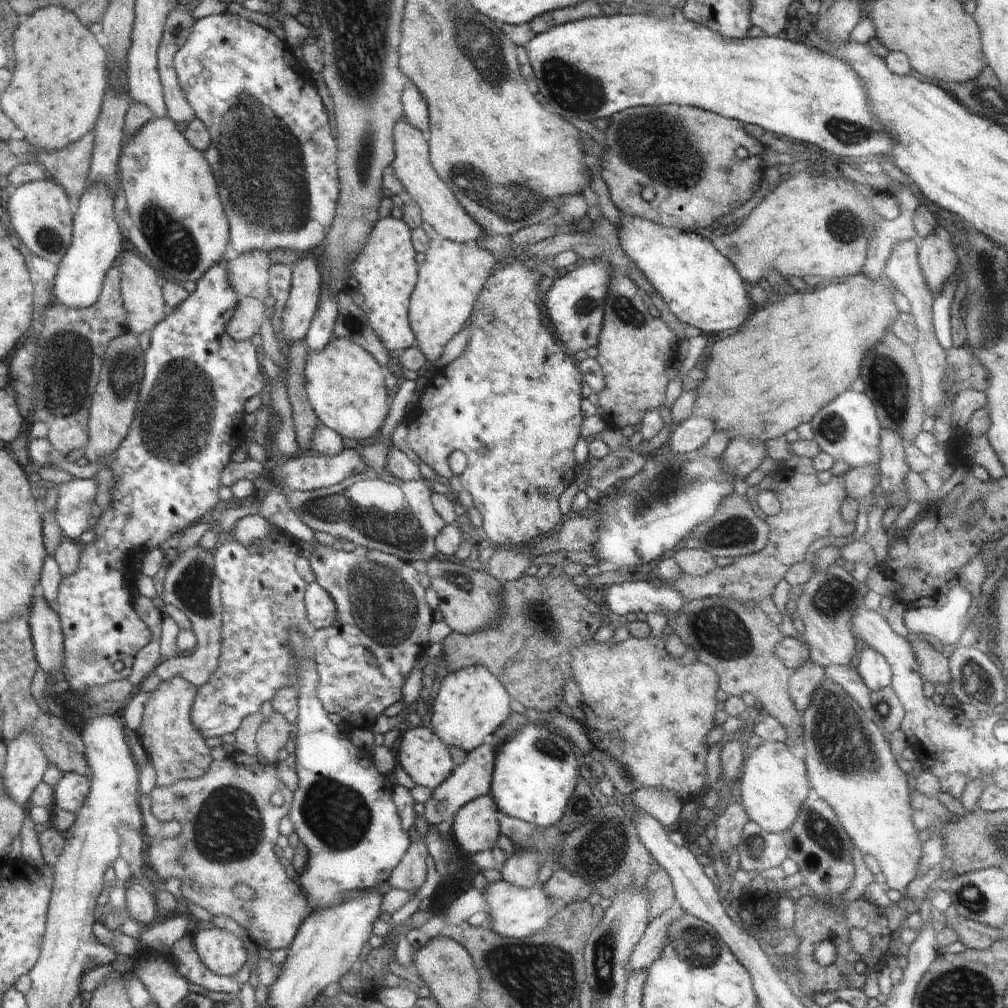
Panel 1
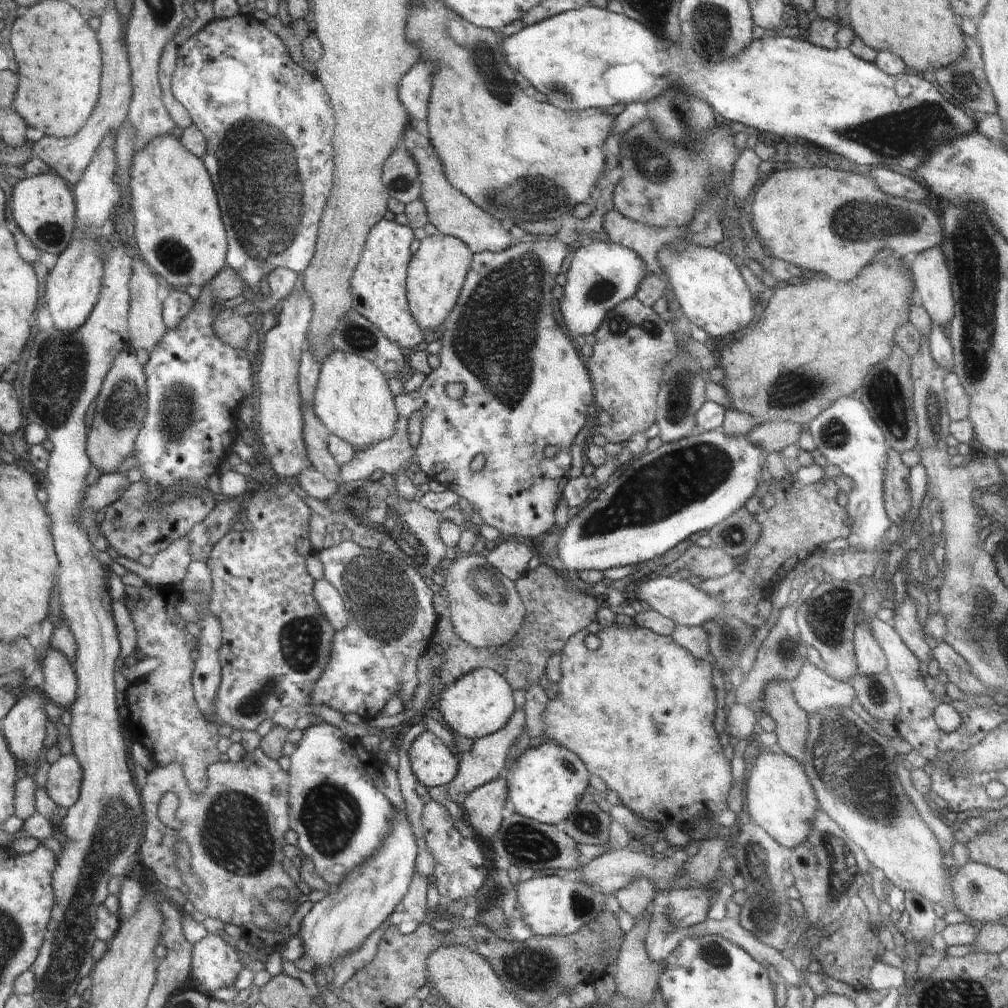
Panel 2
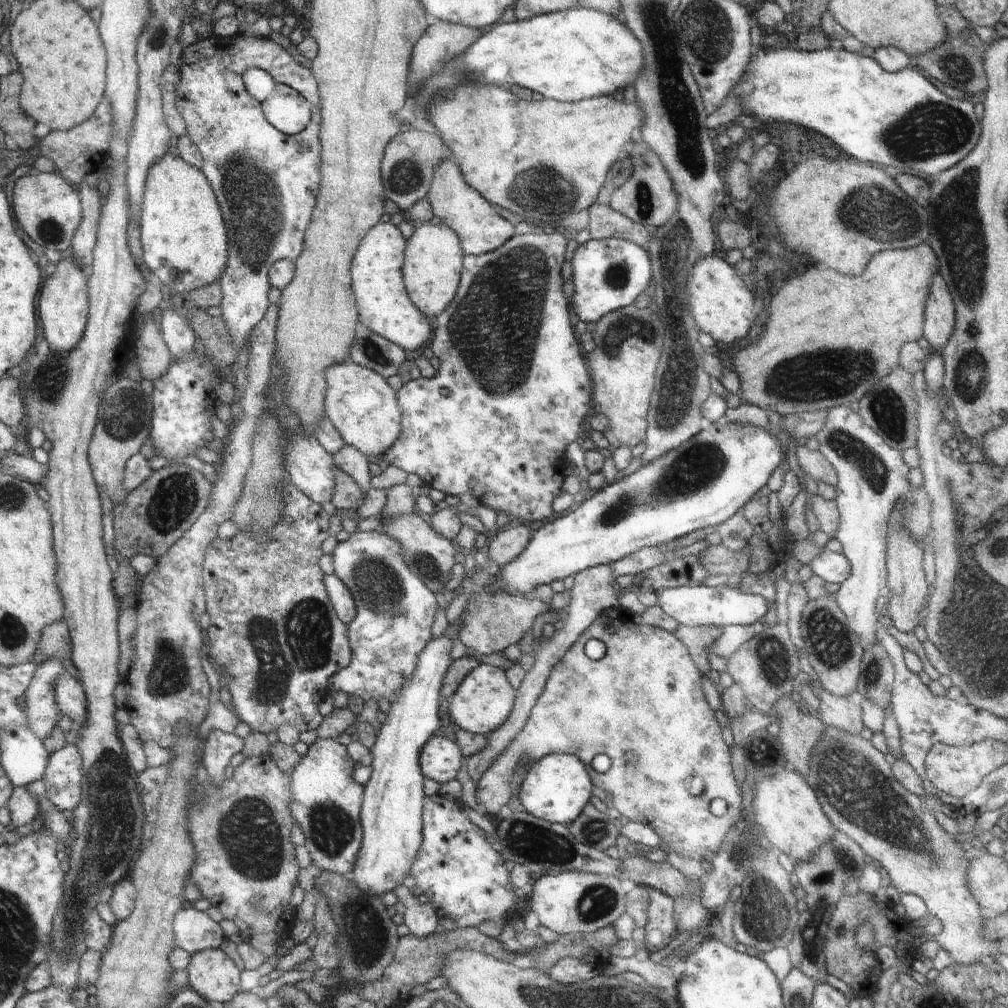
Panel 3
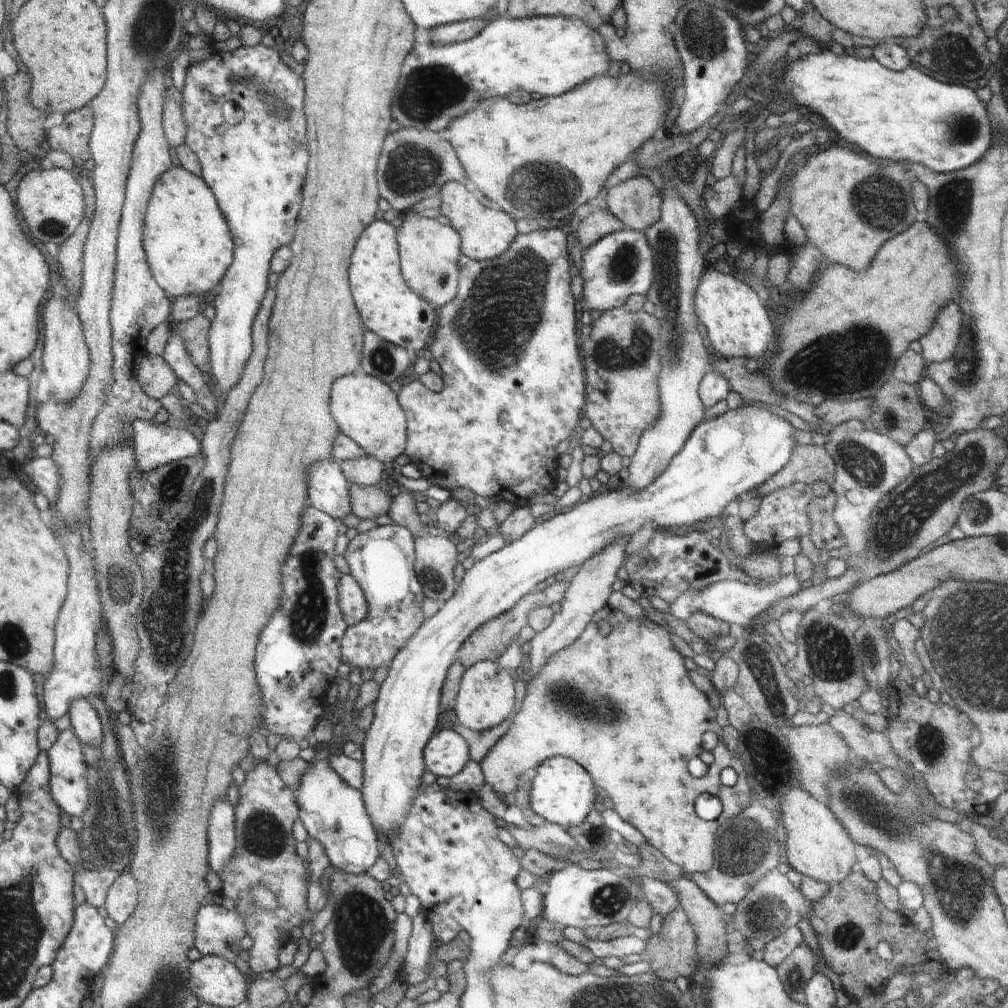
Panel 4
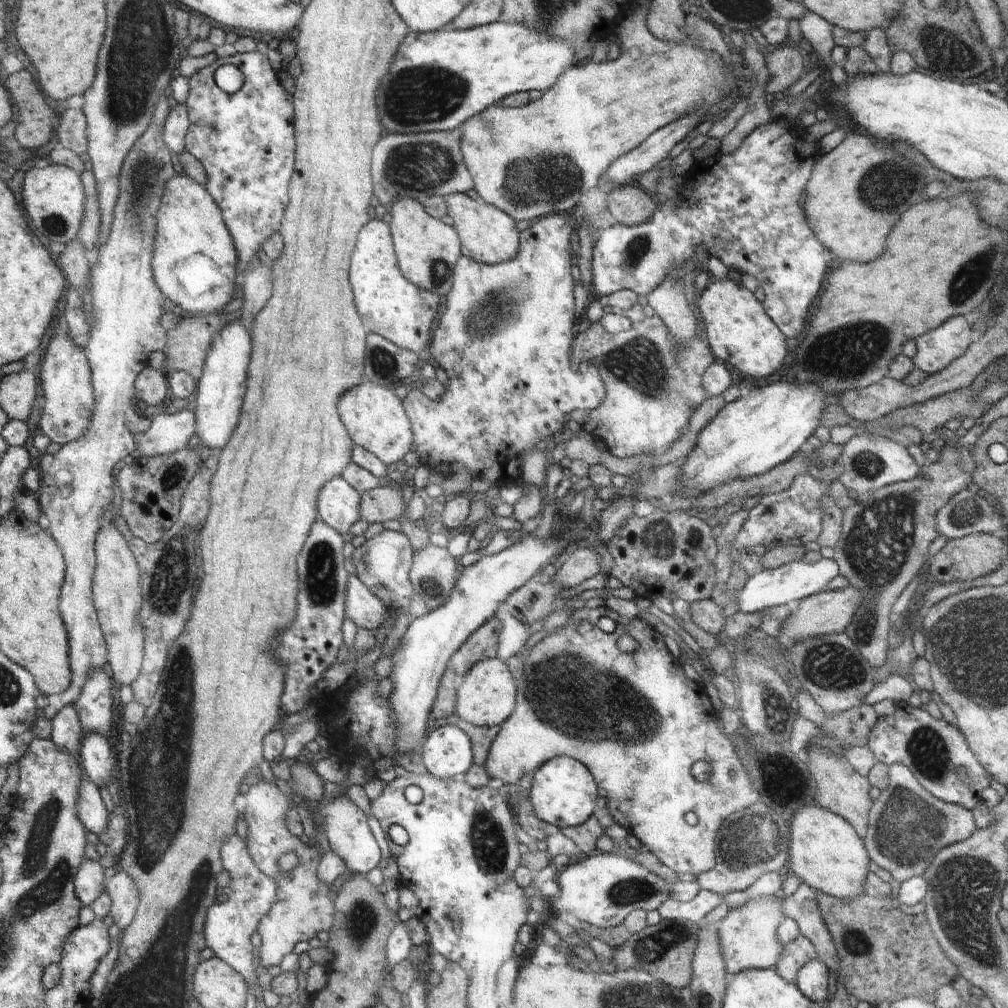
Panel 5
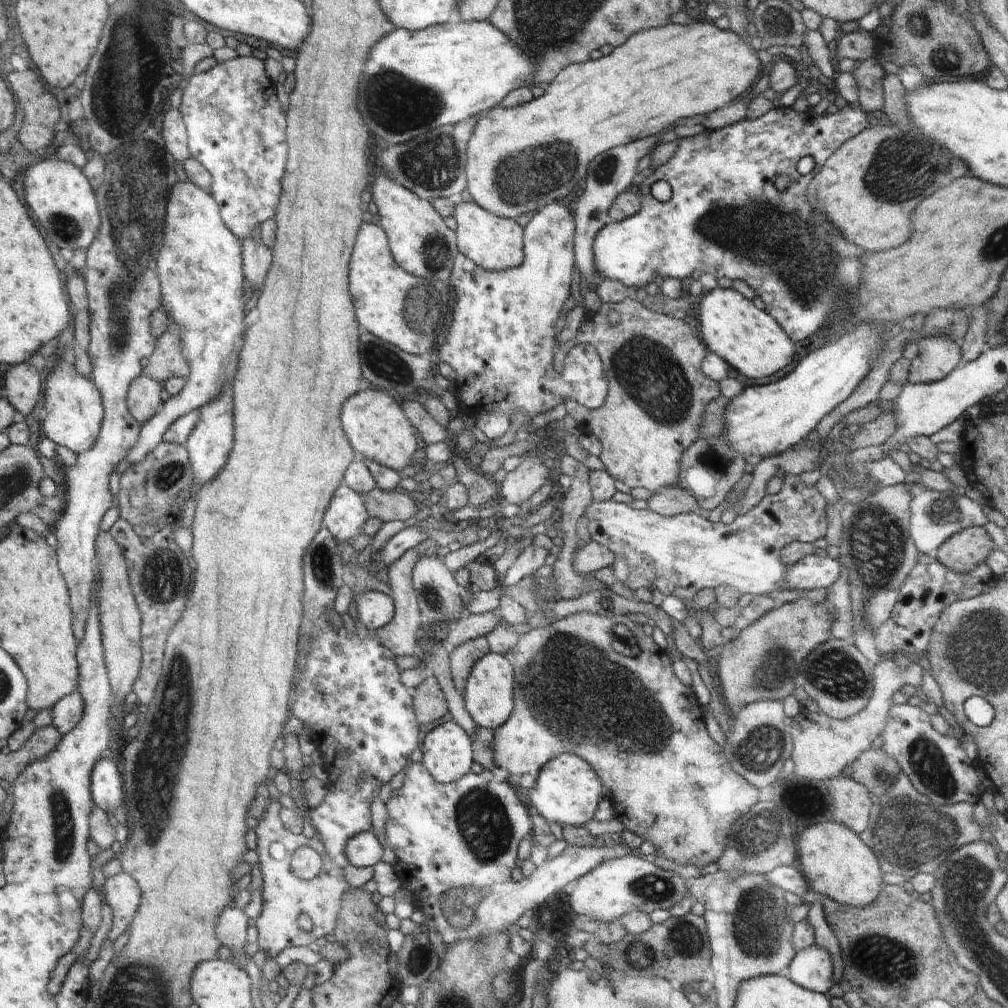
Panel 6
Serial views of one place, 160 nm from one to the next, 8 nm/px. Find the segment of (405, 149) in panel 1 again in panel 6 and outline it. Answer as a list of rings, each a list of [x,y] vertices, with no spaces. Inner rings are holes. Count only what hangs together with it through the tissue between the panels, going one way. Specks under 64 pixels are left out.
[[[460,202],[453,210],[457,222],[455,234],[460,253],[478,266],[489,271],[509,272],[525,262],[525,244],[522,244],[522,228],[514,219],[507,219],[492,214],[477,202]]]

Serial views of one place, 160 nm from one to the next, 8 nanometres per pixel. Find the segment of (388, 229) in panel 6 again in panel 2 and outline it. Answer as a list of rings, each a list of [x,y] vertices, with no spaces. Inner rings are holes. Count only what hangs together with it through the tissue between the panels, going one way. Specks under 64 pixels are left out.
[[[442,233],[427,236],[408,267],[408,304],[411,315],[422,330],[436,337],[454,310],[470,274],[474,252],[461,239]]]

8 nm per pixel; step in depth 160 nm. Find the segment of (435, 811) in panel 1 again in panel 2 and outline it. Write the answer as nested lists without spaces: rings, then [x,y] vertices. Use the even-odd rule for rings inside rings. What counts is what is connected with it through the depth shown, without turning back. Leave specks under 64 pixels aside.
[[[523,710],[514,713],[504,728],[489,736],[476,739],[468,752],[460,754],[458,757],[460,772],[448,784],[449,795],[452,801],[460,805],[463,797],[470,794],[475,788],[500,779],[504,775],[508,750],[525,729],[525,718],[526,715]]]

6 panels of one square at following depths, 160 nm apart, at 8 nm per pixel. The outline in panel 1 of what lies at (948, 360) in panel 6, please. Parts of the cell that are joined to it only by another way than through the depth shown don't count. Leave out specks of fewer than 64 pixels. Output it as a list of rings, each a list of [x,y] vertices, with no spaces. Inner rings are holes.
[[[941,223],[928,237],[917,239],[917,253],[926,282],[945,284],[954,278],[958,266],[958,258],[952,250],[950,230]]]

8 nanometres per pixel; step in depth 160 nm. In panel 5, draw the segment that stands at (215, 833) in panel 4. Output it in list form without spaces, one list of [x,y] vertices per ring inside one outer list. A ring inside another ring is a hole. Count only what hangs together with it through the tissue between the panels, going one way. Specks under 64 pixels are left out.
[[[230,836],[222,848],[220,848],[222,866],[228,872],[231,881],[228,885],[228,900],[224,903],[214,903],[207,908],[206,926],[203,935],[206,936],[206,946],[214,952],[215,956],[229,963],[237,970],[247,983],[256,985],[256,964],[254,963],[254,948],[252,934],[257,931],[260,919],[269,912],[277,901],[277,884],[266,876],[254,862],[248,852],[246,843],[240,840],[240,836]]]

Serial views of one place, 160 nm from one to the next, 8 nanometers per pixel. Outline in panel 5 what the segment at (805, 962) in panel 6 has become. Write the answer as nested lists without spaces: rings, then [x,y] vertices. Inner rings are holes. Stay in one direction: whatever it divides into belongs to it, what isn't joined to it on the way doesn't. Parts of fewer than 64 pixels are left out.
[[[819,958],[807,962],[798,971],[797,987],[806,998],[824,1006],[828,996],[828,968]]]

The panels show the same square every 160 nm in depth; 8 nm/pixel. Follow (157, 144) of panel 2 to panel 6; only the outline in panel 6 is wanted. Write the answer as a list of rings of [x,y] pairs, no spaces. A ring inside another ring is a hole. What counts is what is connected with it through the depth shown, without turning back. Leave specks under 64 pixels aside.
[[[180,179],[174,185],[169,199],[170,206],[166,206],[166,238],[163,238],[162,254],[158,256],[158,274],[162,274],[162,298],[166,298],[163,310],[181,328],[183,354],[186,354],[191,364],[191,373],[182,390],[173,397],[165,397],[163,407],[143,425],[141,441],[129,454],[130,466],[146,458],[146,454],[163,440],[162,435],[178,417],[198,410],[211,398],[222,394],[225,383],[230,382],[238,366],[238,348],[232,342],[236,342],[244,332],[242,288],[245,272],[242,272],[244,250],[240,250],[240,242],[222,220],[218,203],[209,190],[204,190],[190,180]]]

